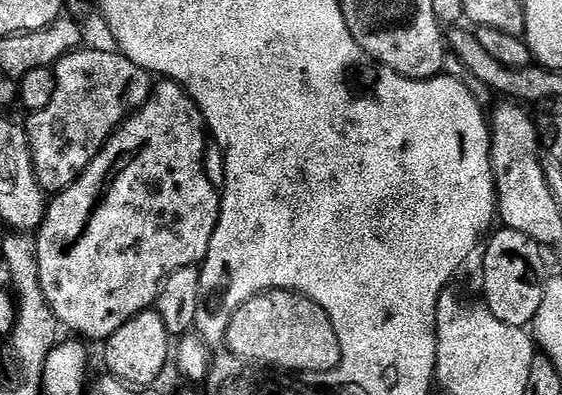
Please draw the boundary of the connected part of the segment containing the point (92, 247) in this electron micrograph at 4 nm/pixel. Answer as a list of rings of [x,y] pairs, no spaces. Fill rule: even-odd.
[[[161,79],[153,87],[146,103],[135,109],[128,119],[116,129],[116,132],[106,142],[106,146],[102,146],[102,150],[94,158],[94,162],[90,162],[90,166],[86,166],[84,173],[66,191],[55,193],[51,197],[48,210],[44,214],[44,221],[41,222],[35,233],[38,246],[38,270],[42,282],[42,294],[46,294],[46,302],[56,315],[57,321],[63,327],[65,324],[72,331],[69,333],[88,342],[107,340],[110,334],[114,334],[114,330],[126,326],[126,322],[130,322],[130,318],[134,318],[134,314],[144,312],[155,305],[156,296],[170,274],[183,268],[203,265],[206,254],[210,250],[210,238],[214,238],[214,230],[218,226],[221,198],[221,193],[210,184],[210,179],[206,176],[205,147],[206,125],[200,113],[200,107],[189,98],[182,85],[175,84],[173,80]]]

